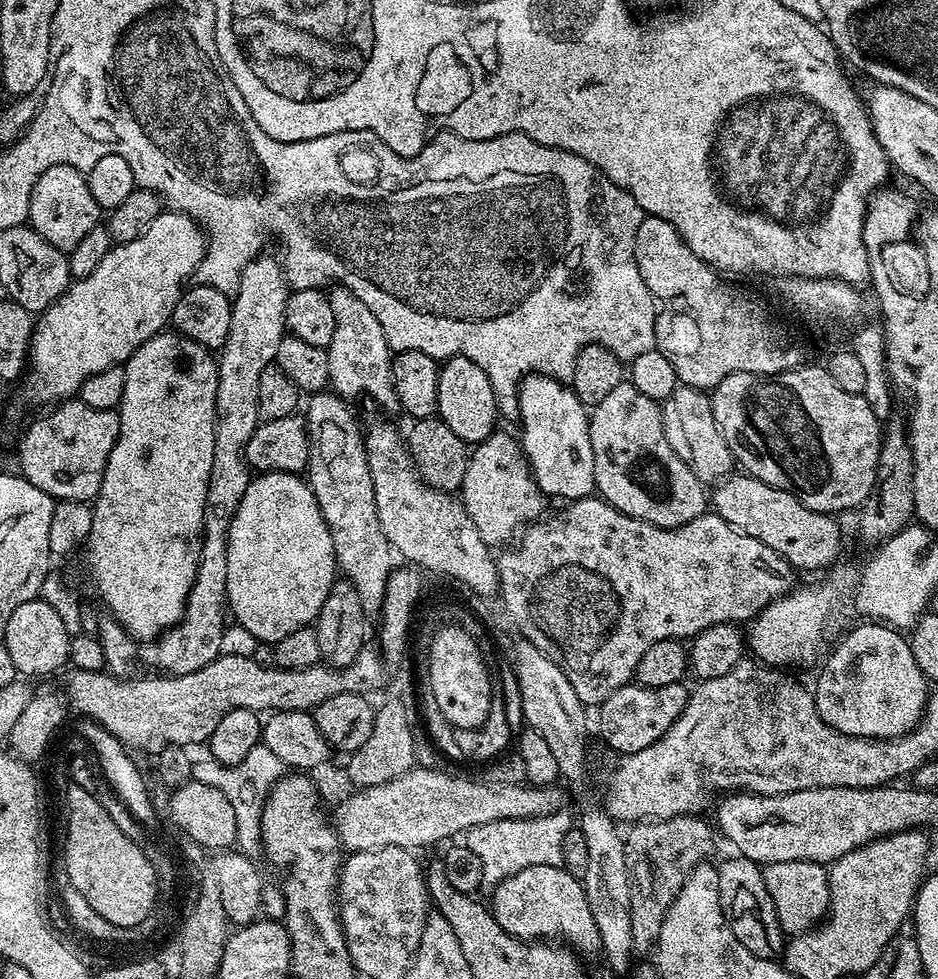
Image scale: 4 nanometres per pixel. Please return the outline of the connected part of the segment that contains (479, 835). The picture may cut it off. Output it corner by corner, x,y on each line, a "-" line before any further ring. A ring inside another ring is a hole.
567,811
552,812
549,816
535,816
521,820
495,820
482,826
474,826
466,834
466,843
478,859
482,861
484,884
501,884
510,874
526,870
526,866
561,866
562,842
574,826
574,820
567,816

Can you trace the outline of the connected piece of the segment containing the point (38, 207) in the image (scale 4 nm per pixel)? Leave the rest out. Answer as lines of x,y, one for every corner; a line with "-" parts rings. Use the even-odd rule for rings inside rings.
65,164
50,166
50,170
32,181
27,223
58,251
65,254
72,252
74,246
78,246
90,230
97,228
101,220
102,209
94,198
90,198
88,178
81,169

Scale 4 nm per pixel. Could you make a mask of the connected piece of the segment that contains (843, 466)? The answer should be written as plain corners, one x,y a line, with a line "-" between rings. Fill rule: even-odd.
801,366
792,368
789,372
780,372
777,376
755,376
749,372
735,372
726,378
722,378
722,382
718,382
716,387
711,389
710,399
714,422
718,422
718,430
722,434
722,438
726,438
726,446
730,446
733,461
739,467
741,464
744,467
741,469
747,475
758,478
778,490
786,490
790,494
794,494
794,498
798,498
798,502
802,502
802,506
806,506
815,512
844,514
849,510
859,509
871,494
878,470
882,421
875,416
870,402
866,400
863,394
846,394
846,390
842,390
842,386
838,386
838,382
834,382
834,378
830,378
827,367
807,368
807,366

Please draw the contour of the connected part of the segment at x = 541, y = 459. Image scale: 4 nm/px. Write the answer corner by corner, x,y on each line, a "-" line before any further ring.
531,375
520,382
520,415
518,423
524,429
518,432
518,439
523,447
524,456
532,471
532,477
545,497
557,496
563,502
583,500
585,496
596,492
594,482
594,446
590,446
589,409
576,397
567,383
552,376

